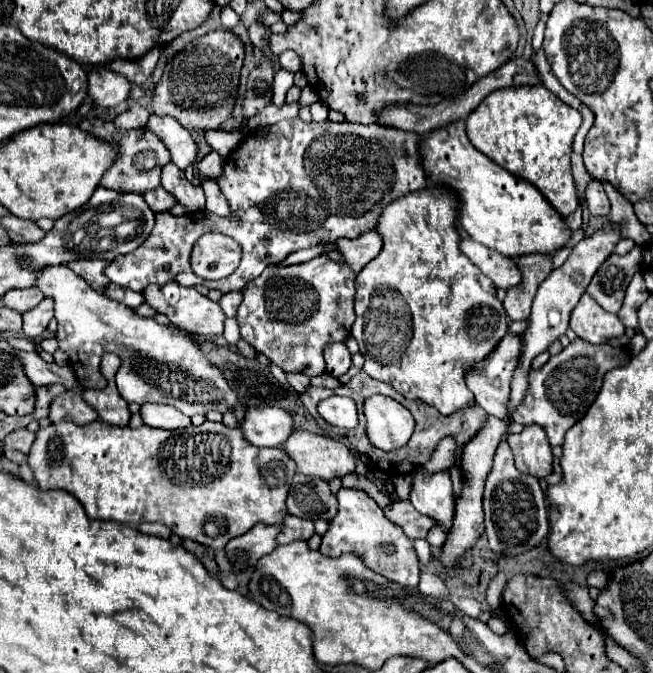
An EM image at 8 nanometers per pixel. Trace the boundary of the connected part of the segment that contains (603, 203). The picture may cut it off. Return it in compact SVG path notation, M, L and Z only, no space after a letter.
M592 179L588 183L588 187L586 187L586 203L588 203L588 209L590 209L592 215L606 217L610 213L610 201L608 201L604 185L600 181Z

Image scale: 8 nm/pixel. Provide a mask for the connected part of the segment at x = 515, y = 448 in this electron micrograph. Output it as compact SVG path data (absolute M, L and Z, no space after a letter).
M528 425L520 435L508 435L518 471L544 479L552 473L552 449L540 425Z

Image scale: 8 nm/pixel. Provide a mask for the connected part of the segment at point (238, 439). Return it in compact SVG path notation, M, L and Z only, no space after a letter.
M104 421L88 425L52 423L38 429L28 465L40 489L64 489L72 493L84 505L90 519L112 519L130 527L138 527L144 521L160 521L178 537L198 541L214 551L224 549L230 539L244 535L258 521L268 525L282 523L288 515L288 487L296 475L296 463L292 463L292 457L284 449L252 447L238 427L232 429L212 421L206 421L202 427L192 425L178 431L164 431L148 425L140 429L114 427Z

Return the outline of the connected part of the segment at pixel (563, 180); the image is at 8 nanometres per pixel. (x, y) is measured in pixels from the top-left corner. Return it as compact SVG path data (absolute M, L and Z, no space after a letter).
M544 85L506 87L490 93L466 119L470 143L512 175L526 179L542 191L550 205L568 217L576 211L576 189L570 171L572 139L582 115L558 99Z

